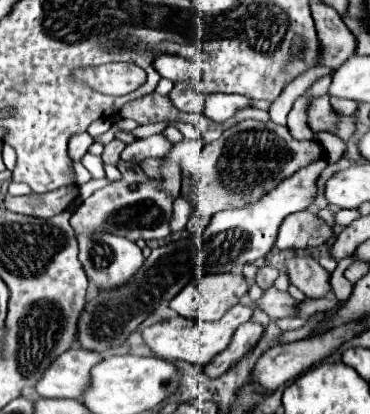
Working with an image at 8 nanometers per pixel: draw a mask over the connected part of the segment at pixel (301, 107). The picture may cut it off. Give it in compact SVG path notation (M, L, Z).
M300 95L294 105L292 105L292 111L288 113L287 117L287 127L292 133L294 139L312 139L314 133L312 129L308 127L308 121L306 121L306 109L310 107L310 101L314 101L312 95Z

